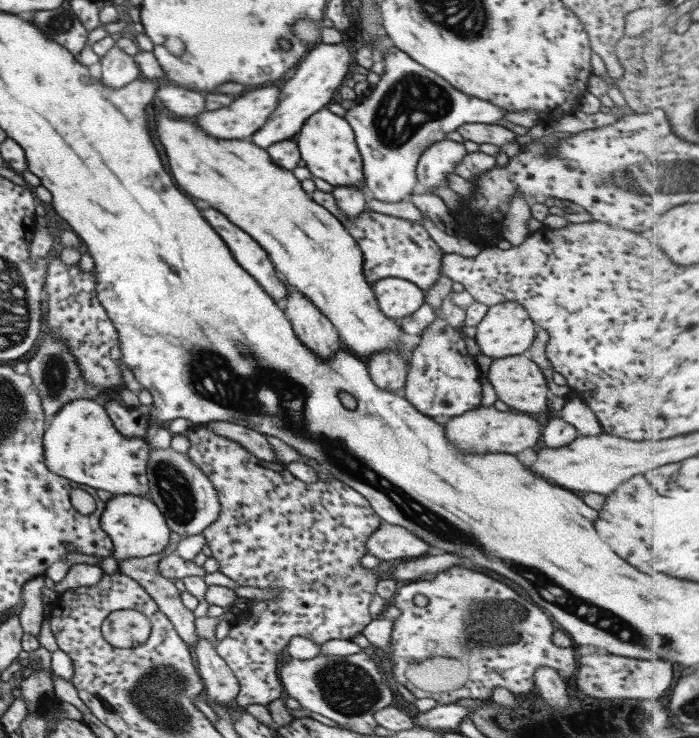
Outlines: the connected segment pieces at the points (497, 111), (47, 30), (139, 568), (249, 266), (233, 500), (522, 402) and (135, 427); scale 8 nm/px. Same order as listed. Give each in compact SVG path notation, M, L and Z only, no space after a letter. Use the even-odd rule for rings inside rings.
M393 47L382 52L385 62L385 71L378 85L372 87L372 95L358 99L356 106L346 110L344 117L355 132L357 147L363 160L364 188L368 197L380 200L380 202L400 202L409 199L410 195L418 190L416 167L420 155L426 147L446 139L446 134L456 130L466 123L496 124L506 117L506 110L494 106L492 102L465 95L447 80L428 70L409 54Z
M60 7L55 10L38 11L30 22L40 28L56 44L66 47L77 56L88 45L89 32L82 26L81 20L72 12Z
M156 554L142 558L118 560L119 572L138 582L154 599L158 608L170 619L180 638L194 648L198 635L194 626L193 611L186 608L181 601L181 593L176 589L174 580L159 573L160 558Z
M206 208L202 216L210 226L222 237L222 241L229 247L236 262L242 266L260 286L283 307L285 298L289 296L287 285L279 277L275 266L270 262L268 253L258 245L254 239L239 226L230 222L218 210Z
M193 427L188 429L184 434L190 439L190 448L187 452L190 462L194 465L198 465L198 470L204 476L208 476L208 480L214 484L214 489L217 490L218 502L220 502L220 513L218 519L212 524L209 524L201 534L206 539L206 545L210 547L212 551L211 556L214 557L219 564L219 571L225 576L236 582L240 587L254 587L259 589L268 588L281 588L282 593L276 595L274 599L266 601L257 601L252 599L253 606L242 610L242 613L234 619L233 623L230 623L230 632L222 641L217 640L215 649L217 653L226 661L226 664L230 667L230 670L235 674L237 681L239 682L239 693L236 696L235 701L238 705L246 707L253 704L266 705L273 700L279 699L284 694L281 678L279 677L280 654L284 653L288 646L288 642L293 636L304 636L308 640L313 640L316 644L324 644L332 638L340 638L344 640L352 640L356 634L360 634L370 621L370 612L368 611L368 605L372 602L372 598L376 595L378 590L378 584L380 580L376 574L371 571L370 568L364 568L360 564L360 558L367 553L366 539L383 523L383 521L376 515L376 512L372 510L371 505L366 500L365 496L362 496L357 490L352 489L350 486L344 485L344 483L338 481L335 478L331 478L326 482L306 483L298 480L294 477L286 468L284 464L274 464L272 462L262 461L256 456L252 455L242 445L224 438L219 434L214 434L211 430L200 427Z
M527 354L493 359L487 378L497 398L511 407L513 411L529 415L533 412L550 411L547 380L537 362L534 362Z
M113 400L107 402L104 406L120 434L128 438L146 438L150 422L149 416L140 413L137 408L124 407Z

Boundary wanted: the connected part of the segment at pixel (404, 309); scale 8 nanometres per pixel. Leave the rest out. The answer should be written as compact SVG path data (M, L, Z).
M382 278L373 283L372 287L380 310L388 318L410 316L426 303L426 292L403 278Z

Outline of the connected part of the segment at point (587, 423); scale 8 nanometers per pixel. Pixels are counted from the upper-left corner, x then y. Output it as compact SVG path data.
M577 395L564 405L559 417L575 426L580 435L595 435L603 431L594 411Z

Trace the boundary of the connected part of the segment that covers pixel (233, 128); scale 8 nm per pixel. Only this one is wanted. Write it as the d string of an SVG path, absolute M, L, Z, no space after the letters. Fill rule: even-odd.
M272 84L254 89L244 96L236 98L234 102L230 103L230 106L222 108L222 110L212 110L212 112L200 114L198 126L204 128L210 136L216 136L216 138L226 138L226 140L249 139L270 119L270 114L274 113L274 110L278 107L279 94L281 94L280 86Z

